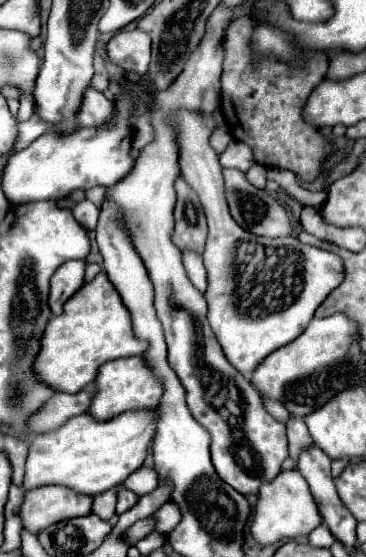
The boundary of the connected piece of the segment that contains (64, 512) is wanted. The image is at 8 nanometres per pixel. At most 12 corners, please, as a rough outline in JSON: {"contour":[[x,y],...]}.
{"contour":[[66,487],[24,495],[22,527],[32,535],[88,515],[92,497]]}

